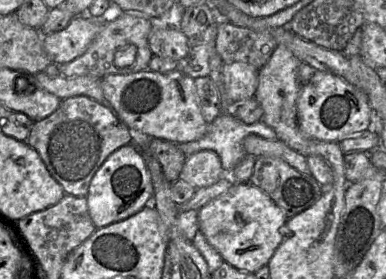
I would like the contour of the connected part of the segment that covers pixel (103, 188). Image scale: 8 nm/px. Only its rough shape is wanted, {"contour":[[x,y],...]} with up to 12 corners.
{"contour":[[132,144],[111,153],[86,196],[96,229],[152,203]]}

